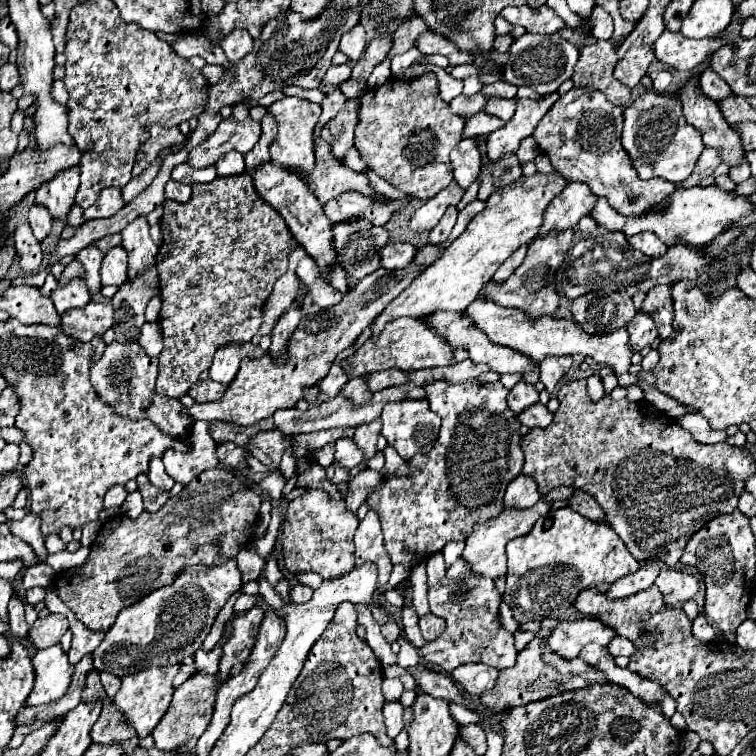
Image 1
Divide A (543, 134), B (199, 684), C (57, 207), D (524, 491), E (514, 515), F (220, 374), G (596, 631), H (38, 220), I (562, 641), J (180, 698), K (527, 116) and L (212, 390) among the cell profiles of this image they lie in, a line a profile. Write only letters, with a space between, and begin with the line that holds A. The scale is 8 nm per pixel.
A
B J
C
D
E
F
G I
H
K
L

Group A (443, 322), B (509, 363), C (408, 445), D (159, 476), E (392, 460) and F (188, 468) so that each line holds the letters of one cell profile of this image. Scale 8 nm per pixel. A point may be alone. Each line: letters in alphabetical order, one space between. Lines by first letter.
A B
C
D
E
F

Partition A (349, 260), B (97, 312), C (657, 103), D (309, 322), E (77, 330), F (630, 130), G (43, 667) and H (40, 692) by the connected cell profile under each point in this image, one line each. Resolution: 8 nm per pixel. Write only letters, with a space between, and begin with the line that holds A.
A
B E
C F
D
G H

